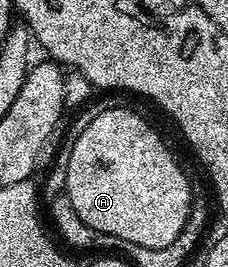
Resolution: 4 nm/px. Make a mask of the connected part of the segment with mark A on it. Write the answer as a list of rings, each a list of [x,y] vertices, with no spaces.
[[[124,106],[100,110],[80,130],[68,150],[68,167],[64,170],[63,193],[68,195],[74,212],[105,239],[117,238],[128,246],[166,248],[178,240],[178,232],[194,209],[192,186],[178,159],[172,155],[164,138],[143,118]]]

